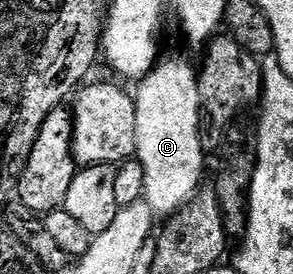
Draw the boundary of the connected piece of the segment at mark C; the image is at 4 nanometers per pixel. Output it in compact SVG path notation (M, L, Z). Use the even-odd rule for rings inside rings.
M165 61L154 65L153 72L147 74L136 90L137 102L137 152L136 160L140 161L145 172L144 198L153 208L154 214L174 215L197 196L202 188L201 172L205 169L205 153L201 150L201 133L203 134L203 118L201 116L201 100L197 86L196 68L185 61Z

